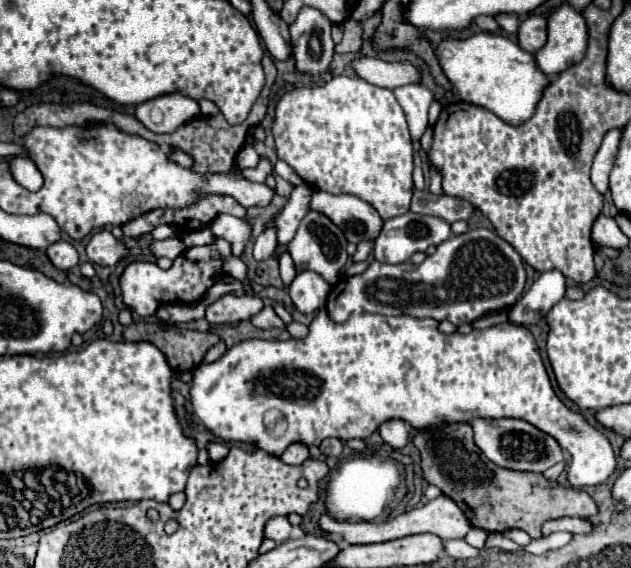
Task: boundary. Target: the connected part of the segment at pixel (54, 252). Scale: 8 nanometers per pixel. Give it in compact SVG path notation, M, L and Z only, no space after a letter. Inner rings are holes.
M66 241L52 243L46 253L48 253L48 259L54 263L54 267L64 269L64 271L70 269L70 267L74 267L78 263L76 249L70 243L66 243Z

